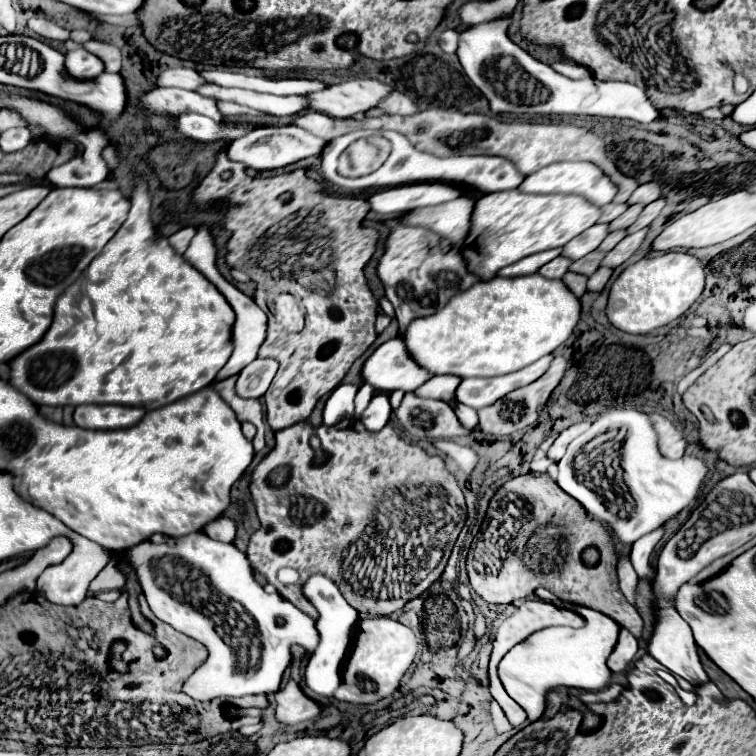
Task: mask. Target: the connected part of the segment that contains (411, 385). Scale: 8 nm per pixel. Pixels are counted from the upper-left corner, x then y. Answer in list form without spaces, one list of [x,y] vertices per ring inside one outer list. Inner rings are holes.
[[[390,339],[374,349],[374,353],[364,361],[360,377],[376,391],[392,393],[396,389],[414,391],[432,375],[408,359],[408,351],[404,351],[400,339]]]

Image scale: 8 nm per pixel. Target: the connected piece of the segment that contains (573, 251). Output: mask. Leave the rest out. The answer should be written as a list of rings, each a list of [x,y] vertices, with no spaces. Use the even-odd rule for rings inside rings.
[[[592,225],[592,227],[588,227],[586,231],[582,231],[578,237],[574,237],[574,239],[570,239],[564,247],[562,247],[562,257],[568,257],[568,259],[580,259],[580,257],[584,257],[584,255],[588,255],[590,251],[594,251],[598,245],[600,245],[600,241],[604,239],[608,235],[608,225]]]

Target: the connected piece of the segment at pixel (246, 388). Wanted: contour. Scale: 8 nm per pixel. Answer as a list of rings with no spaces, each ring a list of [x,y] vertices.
[[[254,359],[246,365],[236,379],[236,395],[242,399],[260,399],[270,387],[278,369],[278,361],[274,359]]]

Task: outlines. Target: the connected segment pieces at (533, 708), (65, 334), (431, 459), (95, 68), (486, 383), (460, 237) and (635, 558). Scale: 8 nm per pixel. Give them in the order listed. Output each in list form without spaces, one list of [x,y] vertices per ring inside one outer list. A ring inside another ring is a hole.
[[[586,615],[586,625],[580,629],[572,627],[548,627],[534,631],[512,647],[498,663],[498,677],[506,693],[528,713],[528,721],[536,721],[544,713],[546,693],[556,687],[576,687],[586,691],[604,689],[610,683],[612,671],[606,667],[620,625],[606,615]]]
[[[140,179],[136,181],[136,189],[132,193],[130,203],[132,203],[132,207],[130,207],[128,219],[122,223],[118,233],[106,243],[104,251],[88,265],[84,275],[58,297],[56,305],[54,305],[52,325],[48,327],[44,337],[38,343],[30,345],[28,351],[18,353],[16,359],[12,359],[12,363],[8,363],[10,385],[14,389],[18,389],[20,393],[24,393],[36,405],[74,405],[76,407],[76,405],[95,403],[134,405],[134,407],[144,407],[148,411],[158,409],[158,407],[174,403],[176,399],[192,395],[198,389],[210,385],[212,379],[216,377],[216,373],[220,371],[220,367],[224,367],[224,363],[232,355],[232,311],[228,309],[226,299],[220,295],[220,291],[216,291],[216,287],[212,287],[212,283],[208,283],[208,279],[198,275],[198,271],[192,265],[188,265],[182,255],[172,251],[166,237],[156,233],[156,229],[150,221],[150,193],[148,193],[148,185],[144,181],[140,181]]]
[[[350,419],[348,427],[340,427],[342,423],[312,427],[306,421],[298,421],[274,433],[276,449],[254,467],[248,485],[262,529],[252,533],[246,557],[254,571],[262,573],[282,597],[296,603],[306,615],[312,615],[312,605],[300,595],[300,587],[304,579],[314,573],[328,575],[358,613],[396,613],[404,603],[422,595],[442,575],[446,559],[442,557],[432,565],[430,557],[420,551],[420,545],[436,545],[434,519],[452,519],[454,523],[464,519],[464,495],[454,475],[446,471],[442,457],[428,455],[418,445],[406,443],[390,425],[372,433],[360,419]],[[312,435],[318,435],[322,451],[326,453],[322,465],[314,463],[314,449],[310,447]],[[282,567],[296,569],[300,581],[296,585],[282,585],[276,577]]]
[[[82,47],[76,49],[76,51],[66,53],[64,67],[66,67],[68,75],[74,77],[74,79],[78,79],[78,81],[96,79],[104,71],[104,65],[100,63],[100,59],[96,59],[96,55],[84,51]]]
[[[544,355],[538,361],[526,365],[524,369],[508,375],[490,377],[490,379],[462,379],[462,383],[456,389],[456,401],[472,409],[488,407],[500,397],[504,397],[506,393],[536,381],[548,369],[550,361],[552,361],[552,355]]]
[[[462,195],[452,203],[442,203],[440,207],[426,207],[420,211],[412,211],[404,215],[404,223],[412,223],[412,221],[420,223],[436,231],[440,237],[452,239],[454,245],[462,245],[468,235],[470,215],[477,197]]]
[[[662,527],[648,533],[644,539],[638,539],[634,545],[632,545],[632,551],[630,551],[630,561],[632,561],[632,567],[634,571],[638,573],[640,579],[646,579],[654,585],[654,567],[650,565],[650,553],[652,553],[652,539],[660,539],[662,537]]]

